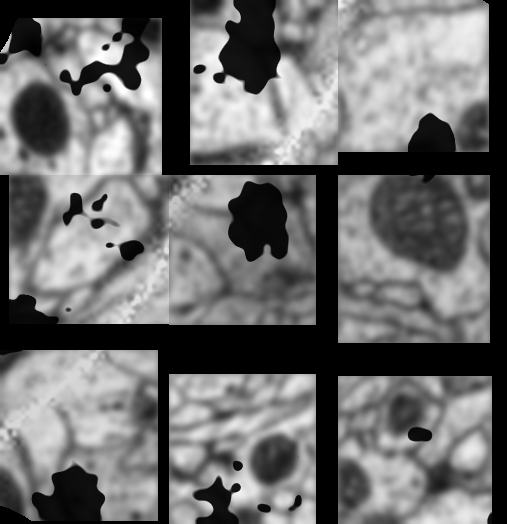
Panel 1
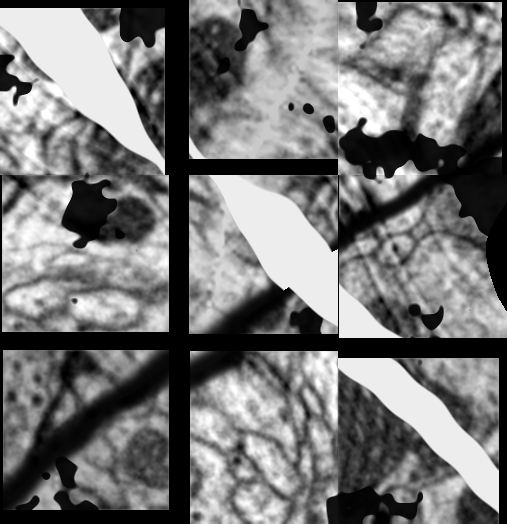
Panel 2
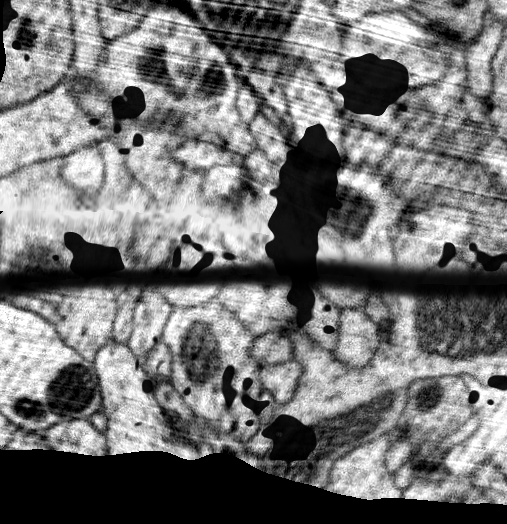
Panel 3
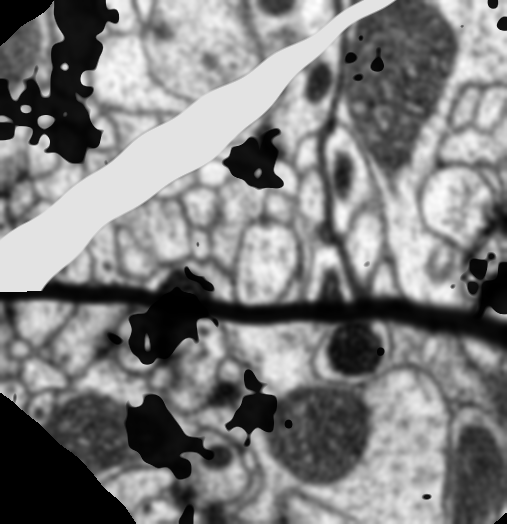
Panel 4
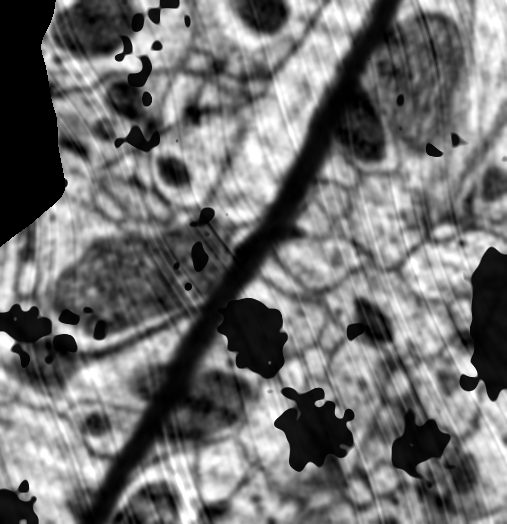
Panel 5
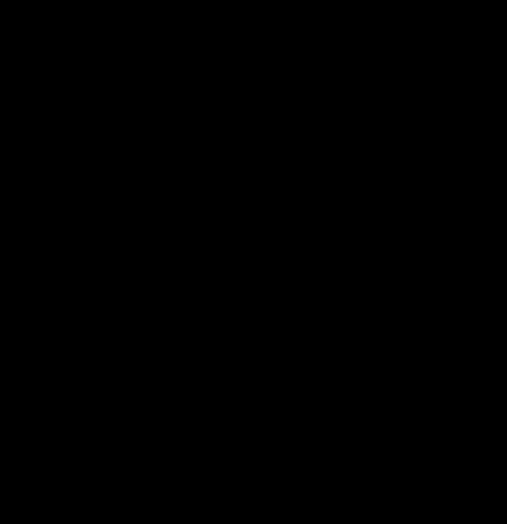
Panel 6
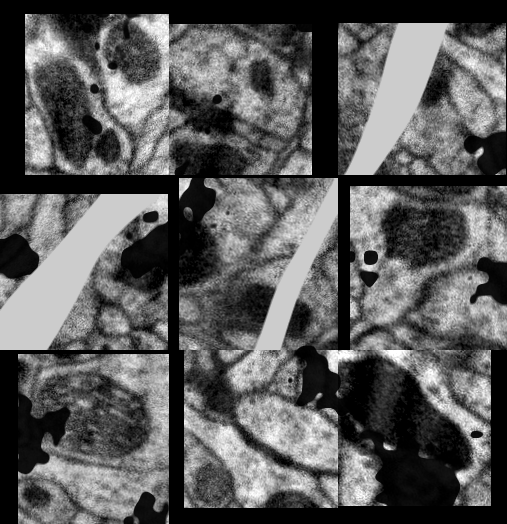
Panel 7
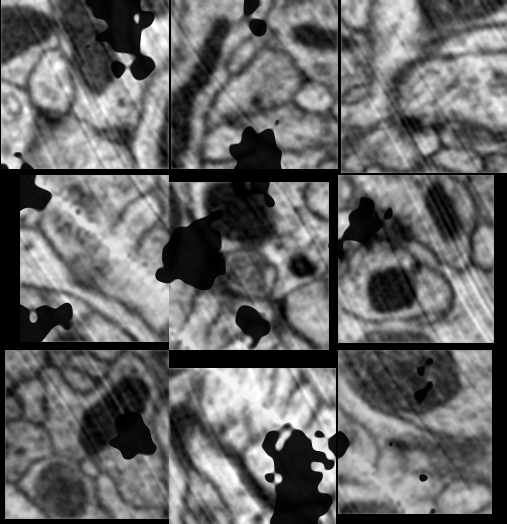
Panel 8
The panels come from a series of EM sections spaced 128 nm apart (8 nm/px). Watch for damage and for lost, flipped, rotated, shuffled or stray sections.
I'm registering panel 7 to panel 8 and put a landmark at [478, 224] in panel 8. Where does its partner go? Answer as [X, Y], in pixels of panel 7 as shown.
[306, 111]

